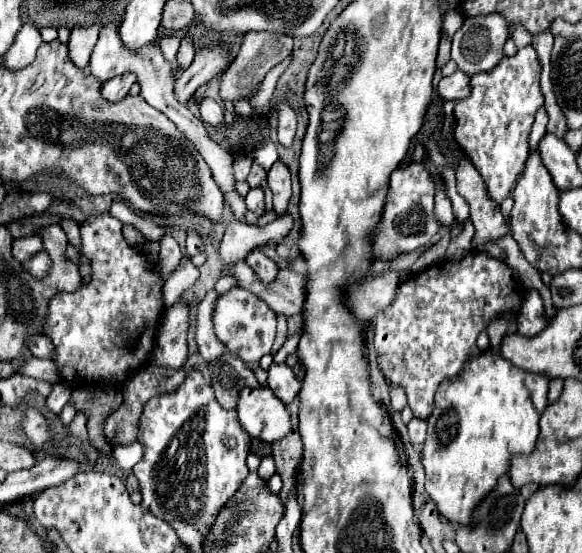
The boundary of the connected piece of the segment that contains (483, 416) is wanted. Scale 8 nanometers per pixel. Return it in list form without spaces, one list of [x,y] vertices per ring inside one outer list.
[[[491,349],[473,357],[457,381],[441,383],[435,395],[435,409],[429,417],[427,441],[423,447],[423,467],[427,473],[425,489],[429,497],[435,501],[439,513],[453,523],[469,525],[475,505],[491,489],[495,489],[501,475],[507,473],[507,465],[517,453],[531,453],[535,449],[535,441],[539,435],[539,417],[545,411],[549,381],[543,375],[527,373],[519,367],[507,367],[507,359],[495,357]]]

